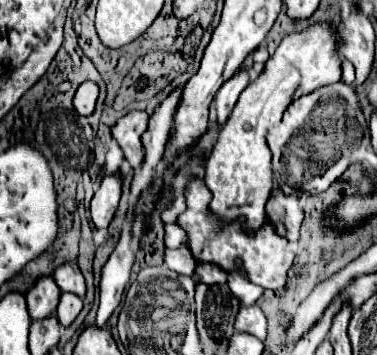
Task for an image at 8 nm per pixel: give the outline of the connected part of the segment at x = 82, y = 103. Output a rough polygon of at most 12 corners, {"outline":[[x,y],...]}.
{"outline":[[84,82],[76,90],[78,114],[92,114],[98,100],[98,84]]}

